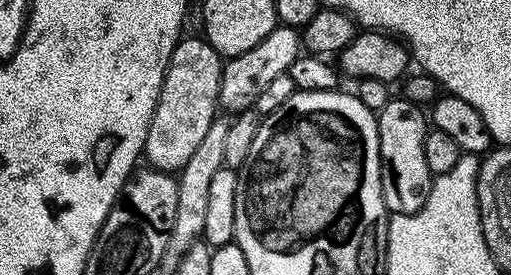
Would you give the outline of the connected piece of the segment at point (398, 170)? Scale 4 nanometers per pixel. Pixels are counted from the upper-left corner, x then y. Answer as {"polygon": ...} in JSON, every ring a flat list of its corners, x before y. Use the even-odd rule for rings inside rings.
{"polygon":[[391,98,387,105,377,112,377,130,379,131,379,161,381,162,381,194,388,213,396,216,417,214,429,198,433,179,429,165,425,163,425,138,429,131,429,120,420,105,405,98]]}

